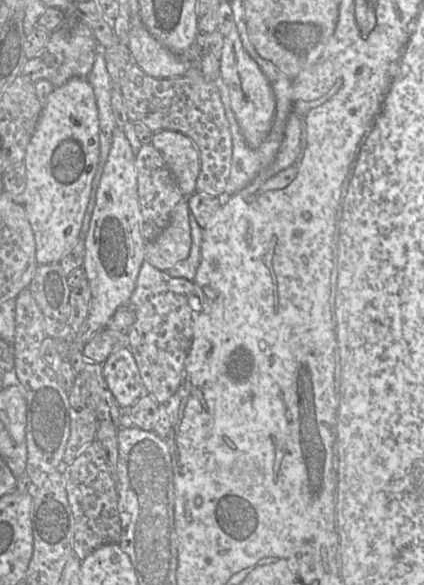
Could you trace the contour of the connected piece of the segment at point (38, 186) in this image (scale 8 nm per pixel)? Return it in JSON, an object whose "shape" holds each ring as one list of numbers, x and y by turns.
{"shape":[[73,78,55,88,43,106,23,159,26,169,23,207,34,234,38,265,59,263,80,239,82,223,91,197,92,182,99,164,99,133,96,99,87,78]]}

